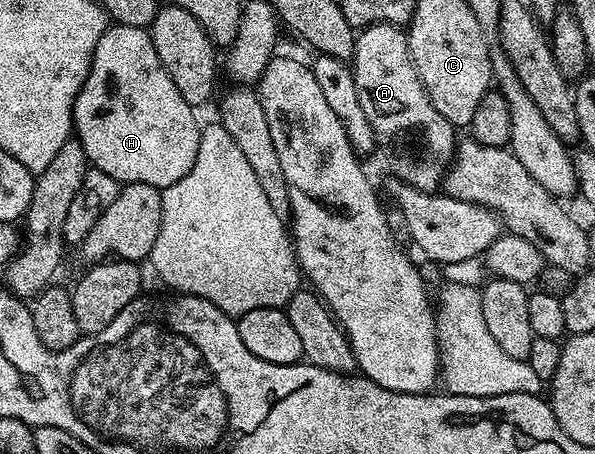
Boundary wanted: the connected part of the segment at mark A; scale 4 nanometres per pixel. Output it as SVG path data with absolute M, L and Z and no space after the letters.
M371 23L355 37L355 56L349 61L357 81L357 97L380 144L391 150L394 178L422 191L438 192L455 155L457 128L429 101L411 60L407 33L393 23Z

